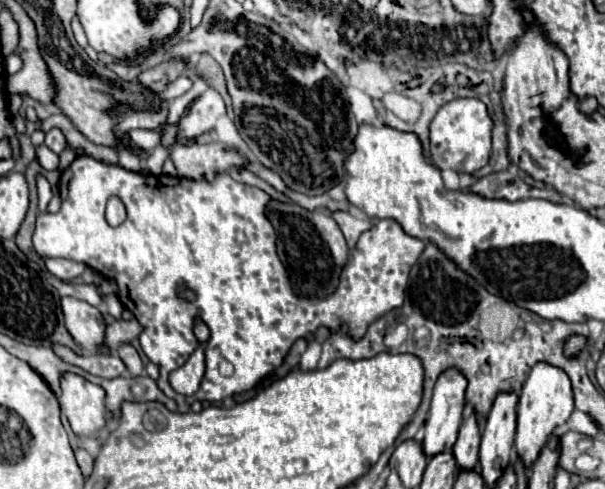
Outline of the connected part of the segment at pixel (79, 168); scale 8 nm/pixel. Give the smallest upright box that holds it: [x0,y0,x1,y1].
[33,155,425,413]

